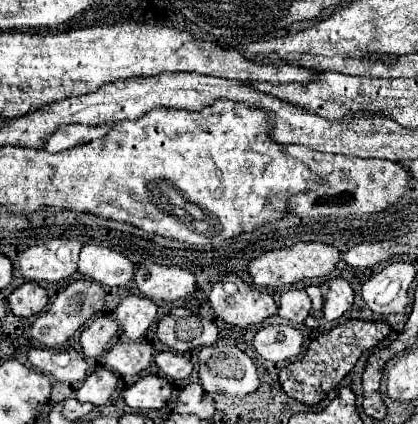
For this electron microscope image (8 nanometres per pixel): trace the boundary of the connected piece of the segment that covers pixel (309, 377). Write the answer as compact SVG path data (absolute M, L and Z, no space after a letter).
M347 320L345 324L331 328L329 332L321 334L319 338L315 338L309 344L307 356L285 366L279 372L281 388L293 400L299 400L299 402L309 404L309 406L319 404L327 396L327 392L333 390L343 380L343 376L347 372L351 372L351 368L355 366L359 356L365 350L379 344L389 332L391 332L391 326L387 322L365 322L365 320Z

